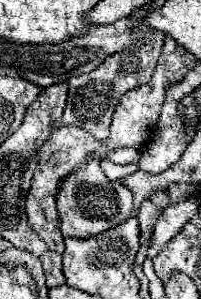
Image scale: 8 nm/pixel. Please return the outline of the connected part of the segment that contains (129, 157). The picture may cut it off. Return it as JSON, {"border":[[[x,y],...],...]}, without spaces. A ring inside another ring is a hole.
{"border":[[[117,148],[107,158],[113,160],[115,164],[131,164],[131,162],[137,162],[141,156],[135,148]]]}

